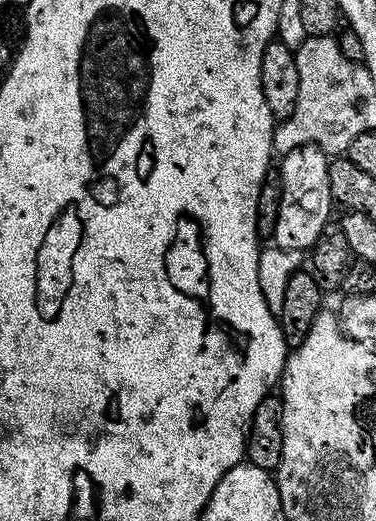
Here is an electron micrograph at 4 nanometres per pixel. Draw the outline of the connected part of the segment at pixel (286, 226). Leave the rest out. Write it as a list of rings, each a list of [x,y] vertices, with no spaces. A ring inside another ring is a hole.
[[[308,144],[284,153],[280,159],[281,201],[279,202],[279,218],[275,222],[271,240],[279,248],[309,250],[326,224],[330,223],[329,208],[334,207],[329,185],[330,157],[316,144]]]

